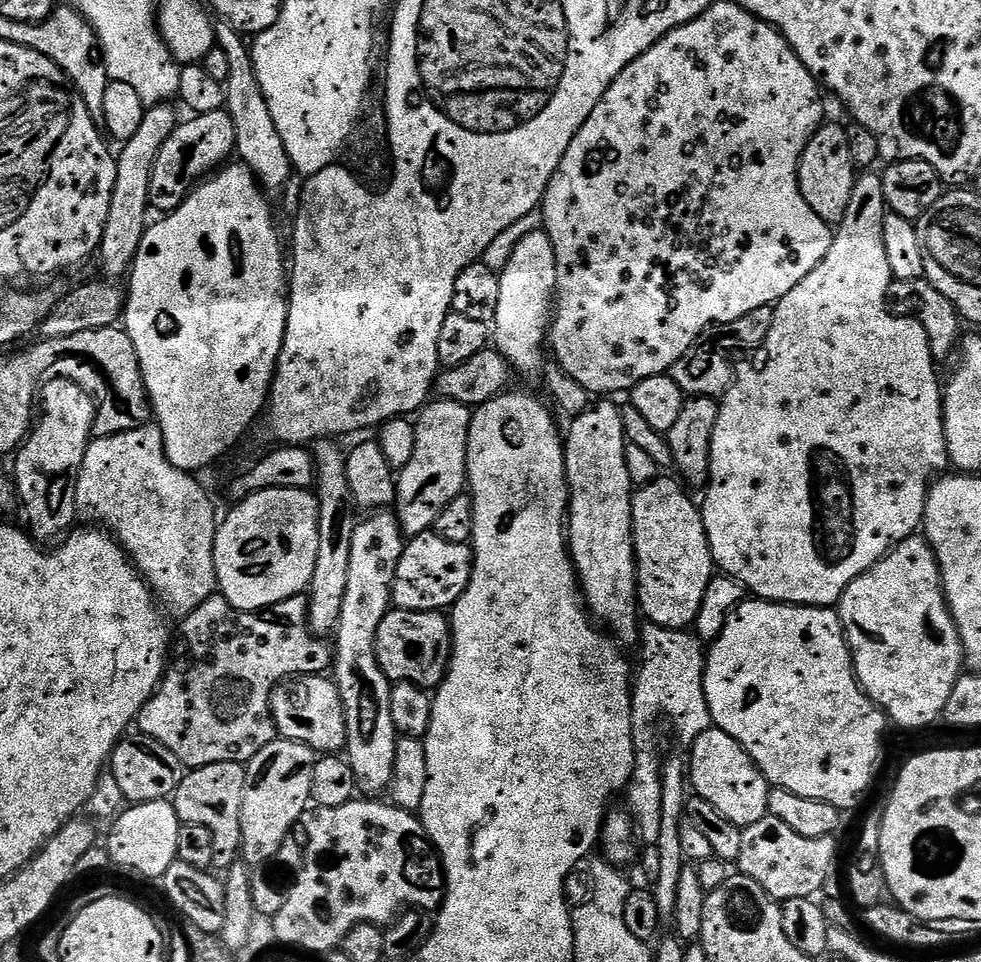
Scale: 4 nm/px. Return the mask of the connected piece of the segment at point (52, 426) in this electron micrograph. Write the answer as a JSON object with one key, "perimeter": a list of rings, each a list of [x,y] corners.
{"perimeter":[[[52,380],[49,382],[48,385],[45,383],[43,385],[42,391],[39,393],[38,396],[38,408],[40,404],[40,421],[36,424],[36,429],[29,431],[27,433],[26,439],[23,444],[20,445],[18,451],[15,453],[14,459],[16,459],[16,472],[14,468],[14,492],[15,495],[18,497],[18,504],[20,500],[20,508],[22,511],[25,512],[26,515],[28,515],[28,524],[26,523],[27,531],[29,532],[29,535],[32,536],[32,538],[38,542],[44,542],[43,540],[48,540],[50,538],[57,539],[61,534],[67,533],[69,529],[73,527],[72,520],[68,516],[55,516],[54,513],[52,513],[52,508],[57,508],[58,511],[64,512],[67,510],[67,508],[70,508],[70,504],[68,501],[68,504],[66,501],[64,501],[64,491],[69,491],[70,488],[70,480],[68,477],[68,480],[64,475],[71,473],[73,469],[79,465],[80,460],[84,457],[84,452],[86,449],[88,449],[88,445],[90,443],[90,437],[93,435],[92,431],[92,422],[97,418],[98,415],[98,408],[92,405],[92,400],[90,397],[87,396],[86,393],[83,392],[82,389],[79,388],[78,385],[75,384],[72,380]]]}

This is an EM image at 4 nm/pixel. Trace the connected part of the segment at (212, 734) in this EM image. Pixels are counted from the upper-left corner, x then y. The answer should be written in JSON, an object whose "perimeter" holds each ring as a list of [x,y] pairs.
{"perimeter":[[[213,594],[205,604],[199,604],[193,612],[187,613],[181,620],[184,621],[180,624],[180,641],[177,644],[175,641],[171,645],[170,659],[167,661],[164,676],[156,687],[156,693],[144,703],[138,715],[139,731],[150,737],[154,742],[166,746],[166,750],[170,750],[170,754],[174,754],[174,758],[178,758],[181,766],[188,770],[201,768],[202,766],[214,766],[218,762],[234,762],[235,764],[247,765],[248,761],[254,758],[254,754],[258,754],[258,750],[262,750],[262,746],[270,746],[270,742],[278,739],[276,723],[272,721],[270,711],[273,688],[281,680],[294,676],[315,676],[327,673],[334,660],[333,649],[329,645],[327,648],[324,645],[325,641],[309,627],[308,601],[303,595],[292,596],[290,599],[278,602],[274,607],[263,609],[261,612],[238,612],[223,596]]]}

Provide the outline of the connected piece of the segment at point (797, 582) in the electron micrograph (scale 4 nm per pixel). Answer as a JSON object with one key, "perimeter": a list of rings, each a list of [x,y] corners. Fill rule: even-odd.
{"perimeter":[[[872,174],[861,175],[859,179],[857,179],[856,185],[852,187],[852,197],[846,206],[846,214],[841,218],[838,227],[835,229],[832,237],[832,245],[826,254],[826,258],[822,258],[822,262],[818,262],[818,266],[814,266],[814,270],[810,270],[810,274],[806,274],[806,278],[802,278],[802,282],[798,282],[798,286],[794,286],[794,290],[790,290],[790,294],[786,294],[786,298],[779,300],[772,308],[770,330],[766,334],[762,345],[764,361],[762,361],[757,368],[748,368],[745,372],[737,371],[732,385],[718,400],[716,421],[714,422],[712,441],[710,442],[710,448],[708,450],[708,474],[706,477],[708,493],[704,496],[704,504],[702,500],[700,517],[704,523],[704,533],[708,539],[708,549],[712,555],[713,565],[715,565],[723,575],[730,576],[733,580],[737,580],[738,583],[743,584],[745,589],[757,600],[773,600],[775,604],[804,604],[808,608],[832,608],[833,606],[839,605],[841,594],[846,590],[846,586],[850,586],[850,582],[854,582],[854,578],[858,578],[866,570],[873,568],[896,544],[900,544],[908,539],[909,536],[913,535],[913,533],[921,527],[924,517],[924,503],[928,501],[929,487],[933,483],[934,477],[937,474],[943,473],[950,464],[948,447],[944,441],[942,384],[941,381],[936,381],[937,365],[932,359],[932,351],[930,350],[930,342],[926,338],[926,330],[921,326],[919,319],[912,317],[911,320],[908,316],[891,316],[891,314],[888,313],[887,306],[884,305],[888,300],[888,287],[894,284],[894,277],[890,270],[890,262],[886,262],[886,246],[884,245],[884,217],[886,215],[886,209],[884,207],[884,195],[882,195],[879,175],[868,175]]]}

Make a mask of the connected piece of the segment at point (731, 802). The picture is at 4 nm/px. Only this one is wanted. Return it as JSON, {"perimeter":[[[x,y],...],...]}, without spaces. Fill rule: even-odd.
{"perimeter":[[[711,727],[695,737],[690,760],[690,784],[696,787],[695,795],[705,800],[722,818],[743,830],[748,825],[768,815],[768,793],[770,785],[754,761],[744,753],[744,747],[730,738],[722,729]]]}

